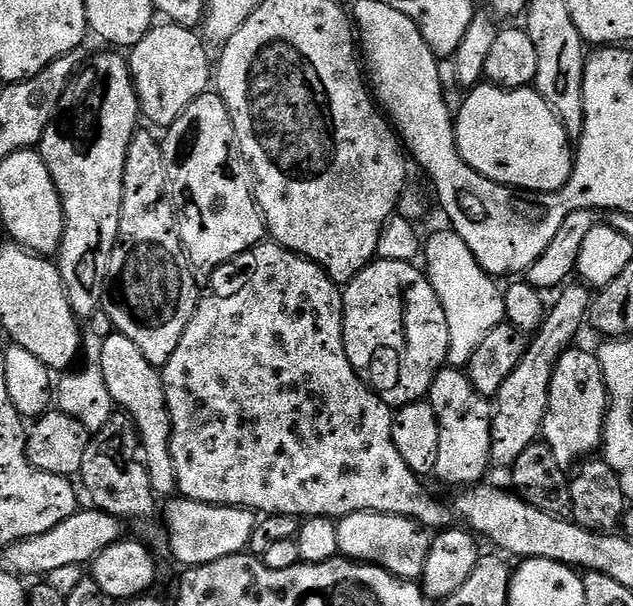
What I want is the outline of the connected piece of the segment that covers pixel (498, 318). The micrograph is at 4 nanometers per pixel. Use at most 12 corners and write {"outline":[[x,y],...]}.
{"outline":[[452,230],[425,237],[448,318],[446,364],[465,369],[505,321],[499,281]]}

